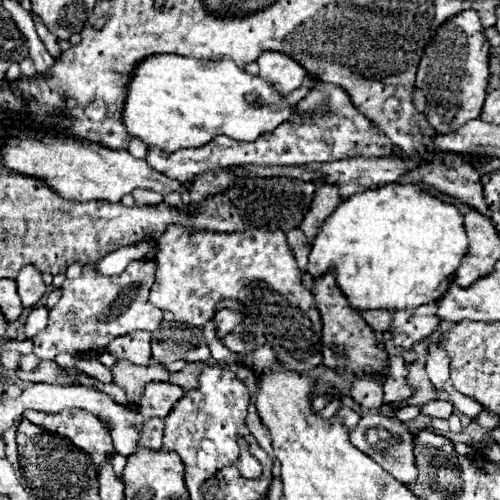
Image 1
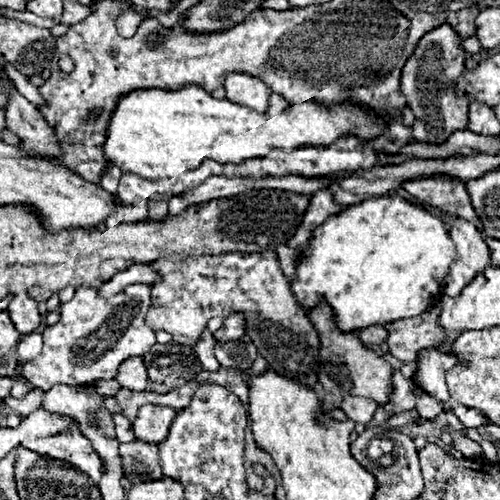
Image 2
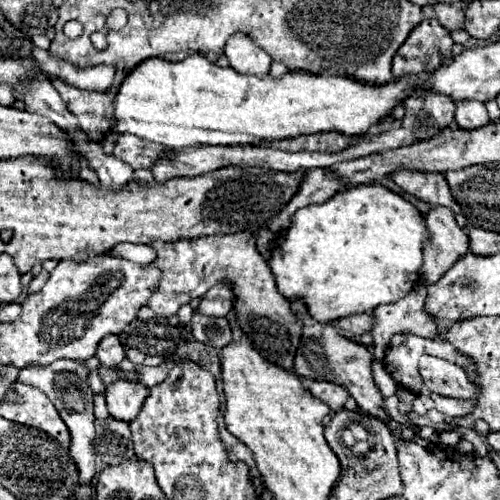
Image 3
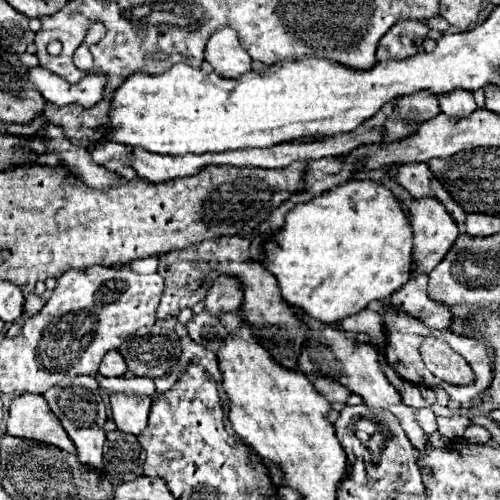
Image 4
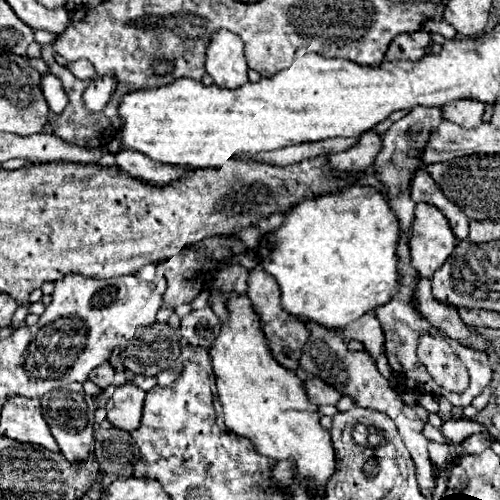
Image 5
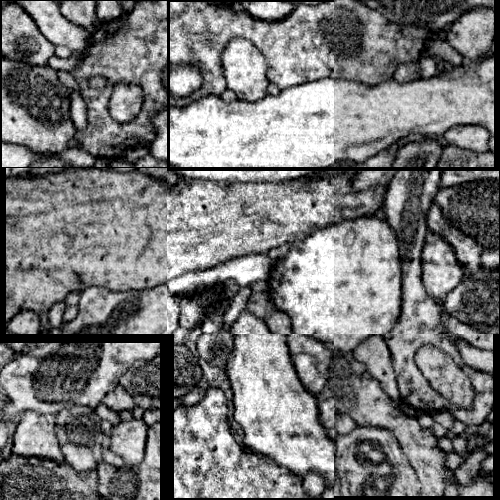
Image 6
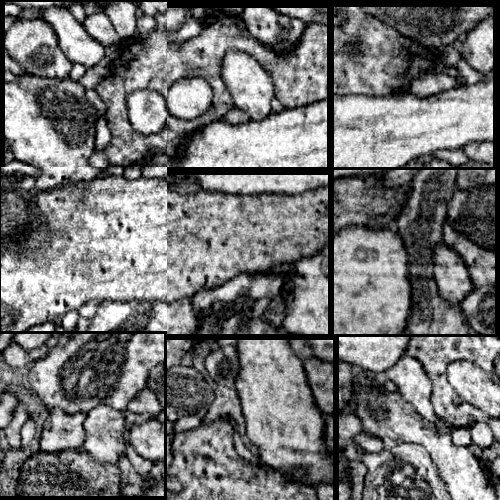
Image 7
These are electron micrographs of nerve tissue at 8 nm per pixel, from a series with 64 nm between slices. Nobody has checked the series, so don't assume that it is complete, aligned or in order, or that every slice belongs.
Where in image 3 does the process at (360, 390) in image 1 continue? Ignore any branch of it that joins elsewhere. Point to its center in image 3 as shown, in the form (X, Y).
(328, 393)

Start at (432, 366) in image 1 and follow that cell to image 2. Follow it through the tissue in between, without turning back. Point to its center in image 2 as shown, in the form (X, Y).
(432, 365)

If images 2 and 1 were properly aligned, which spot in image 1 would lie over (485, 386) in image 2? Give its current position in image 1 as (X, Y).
(487, 380)

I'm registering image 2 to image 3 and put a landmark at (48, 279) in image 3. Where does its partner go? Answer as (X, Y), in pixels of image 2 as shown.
(68, 307)

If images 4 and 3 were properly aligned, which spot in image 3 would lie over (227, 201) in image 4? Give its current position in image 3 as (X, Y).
(234, 198)

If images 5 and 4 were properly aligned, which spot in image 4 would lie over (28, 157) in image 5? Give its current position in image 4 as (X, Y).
(29, 152)

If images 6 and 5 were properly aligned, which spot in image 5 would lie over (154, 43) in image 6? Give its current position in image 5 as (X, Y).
(133, 31)

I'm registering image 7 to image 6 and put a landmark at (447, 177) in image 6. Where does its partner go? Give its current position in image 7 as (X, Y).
(461, 185)

